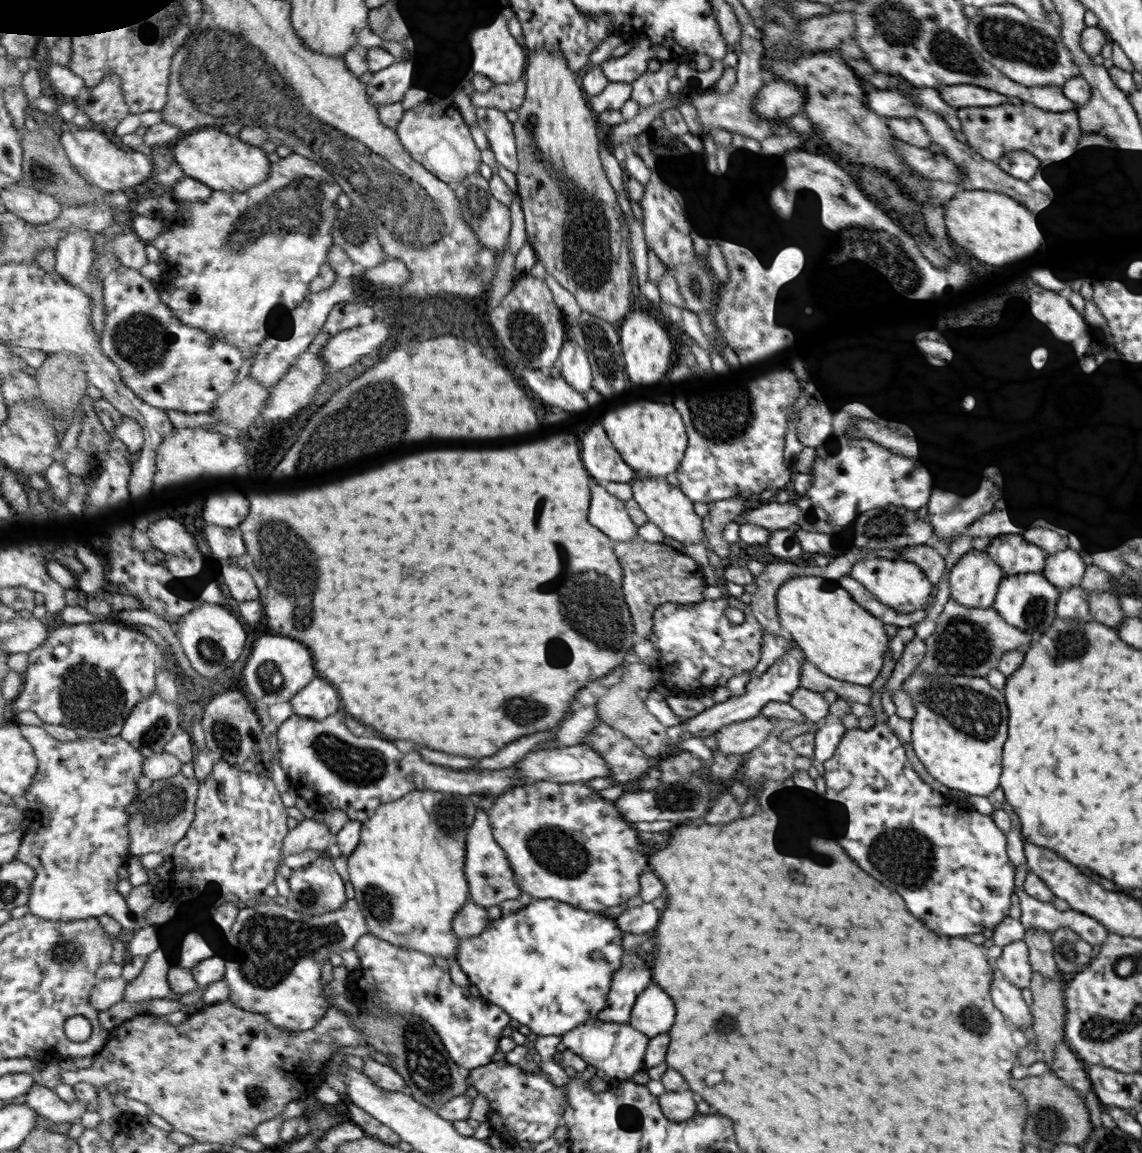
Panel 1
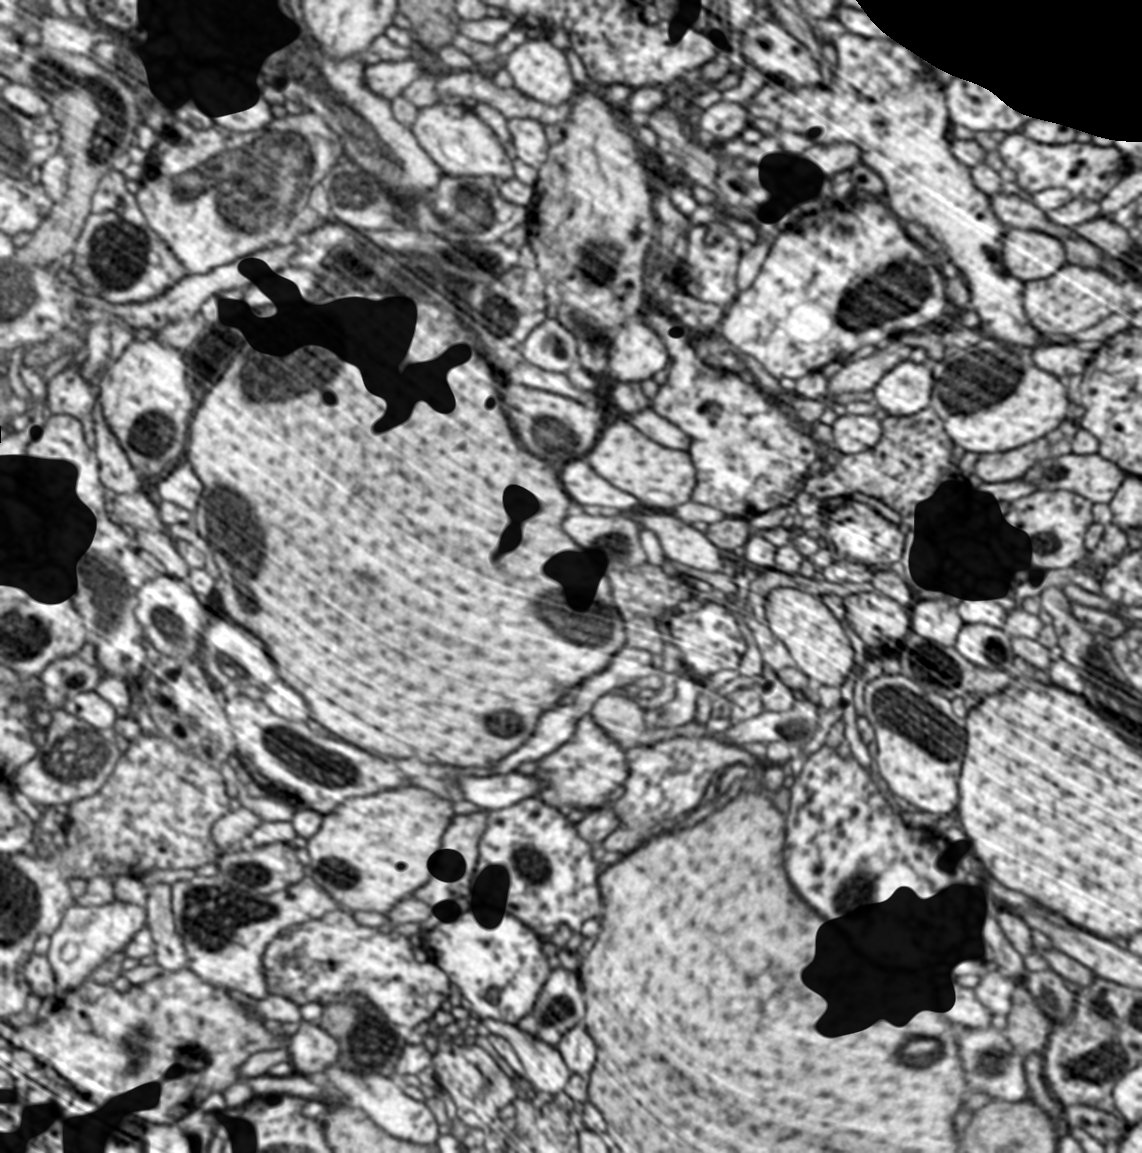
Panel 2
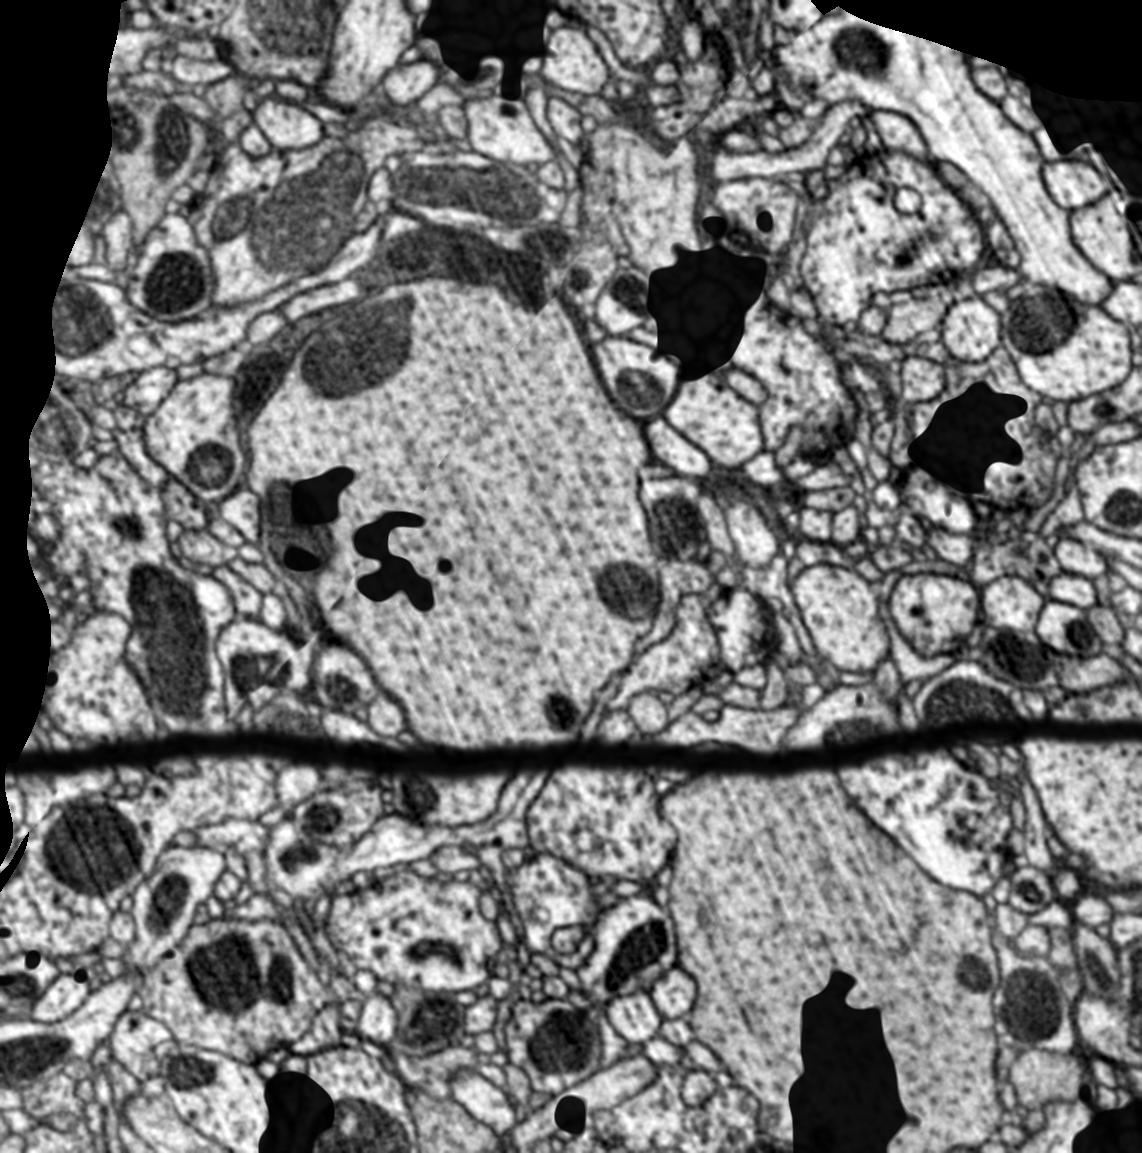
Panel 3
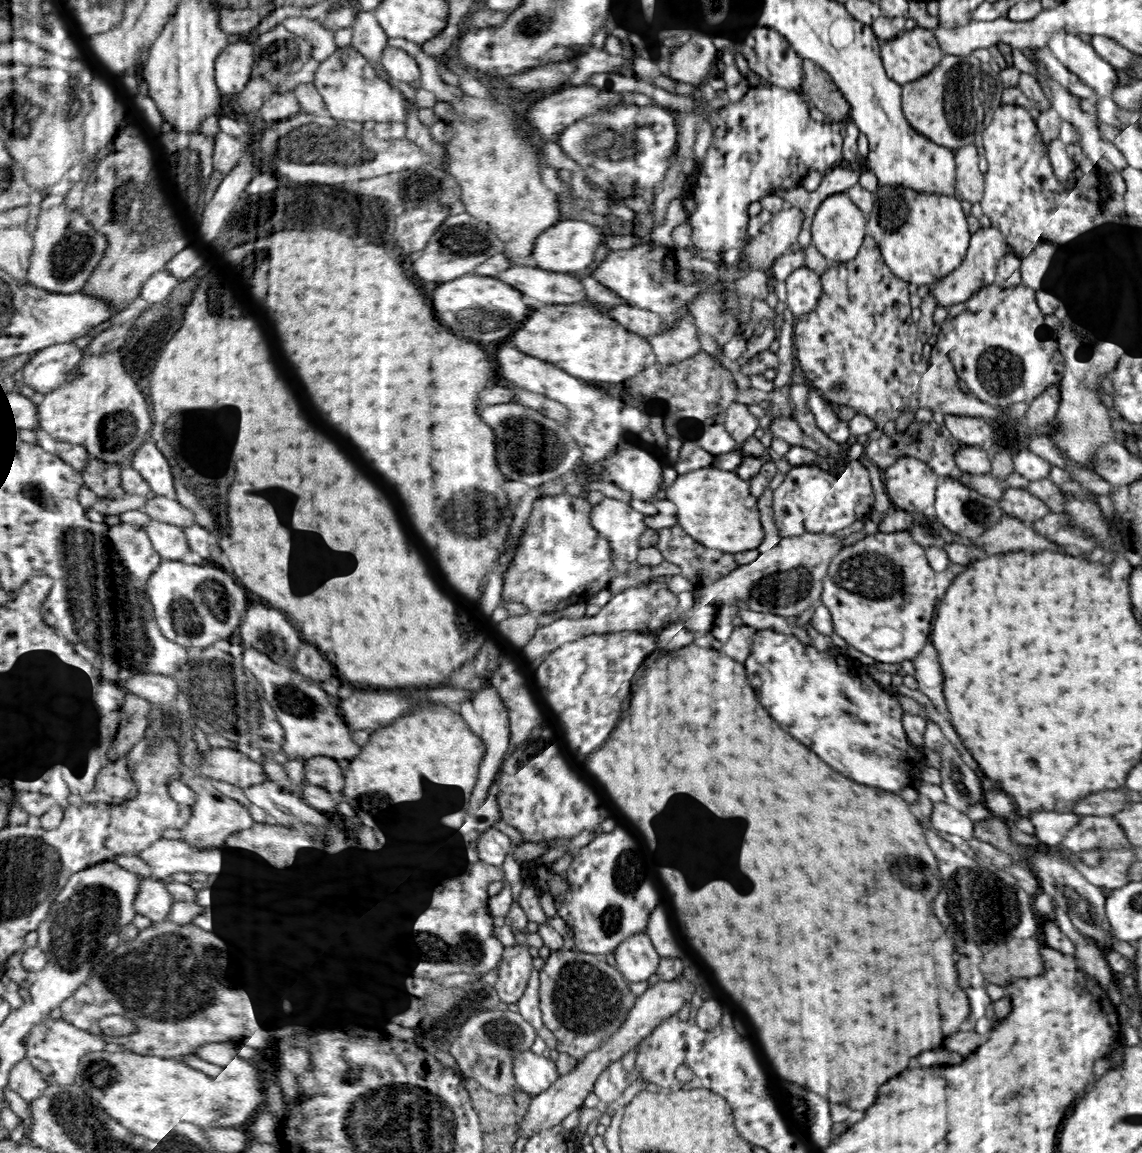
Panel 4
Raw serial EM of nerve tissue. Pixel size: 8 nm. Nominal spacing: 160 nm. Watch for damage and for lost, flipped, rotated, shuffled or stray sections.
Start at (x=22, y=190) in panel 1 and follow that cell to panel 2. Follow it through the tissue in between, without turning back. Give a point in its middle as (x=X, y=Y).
(x=26, y=99)

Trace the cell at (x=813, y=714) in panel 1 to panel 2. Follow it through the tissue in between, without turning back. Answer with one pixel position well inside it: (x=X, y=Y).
(x=775, y=696)

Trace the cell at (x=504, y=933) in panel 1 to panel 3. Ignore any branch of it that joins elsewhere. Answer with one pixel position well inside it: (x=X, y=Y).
(x=546, y=895)

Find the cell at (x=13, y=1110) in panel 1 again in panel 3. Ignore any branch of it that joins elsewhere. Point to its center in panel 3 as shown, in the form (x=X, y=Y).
(x=69, y=992)

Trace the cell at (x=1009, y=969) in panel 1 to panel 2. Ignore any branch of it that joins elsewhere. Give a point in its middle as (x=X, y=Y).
(x=993, y=989)

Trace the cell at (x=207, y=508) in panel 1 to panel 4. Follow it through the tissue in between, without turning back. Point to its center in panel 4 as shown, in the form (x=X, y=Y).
(x=148, y=460)

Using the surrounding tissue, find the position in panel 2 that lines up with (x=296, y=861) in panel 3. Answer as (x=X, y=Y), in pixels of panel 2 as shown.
(x=217, y=922)

